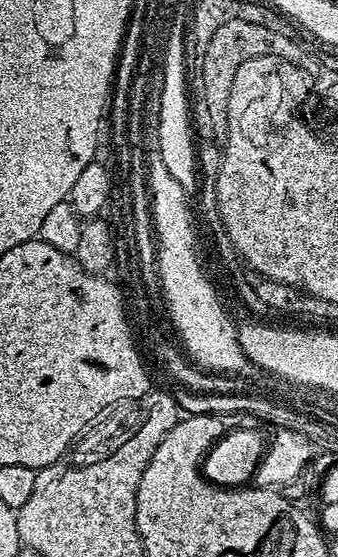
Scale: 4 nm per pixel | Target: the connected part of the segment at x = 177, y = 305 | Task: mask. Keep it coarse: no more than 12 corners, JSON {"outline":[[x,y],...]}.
{"outline":[[156,130],[140,152],[156,273],[179,343],[204,369],[246,372],[233,317],[198,272],[183,188]]}

